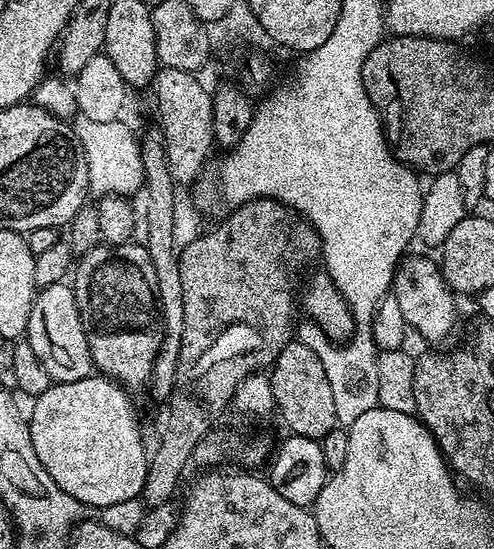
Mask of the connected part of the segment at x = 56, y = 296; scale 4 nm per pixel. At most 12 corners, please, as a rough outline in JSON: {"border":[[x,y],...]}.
{"border":[[72,285],[38,289],[24,337],[54,383],[94,373]]}

